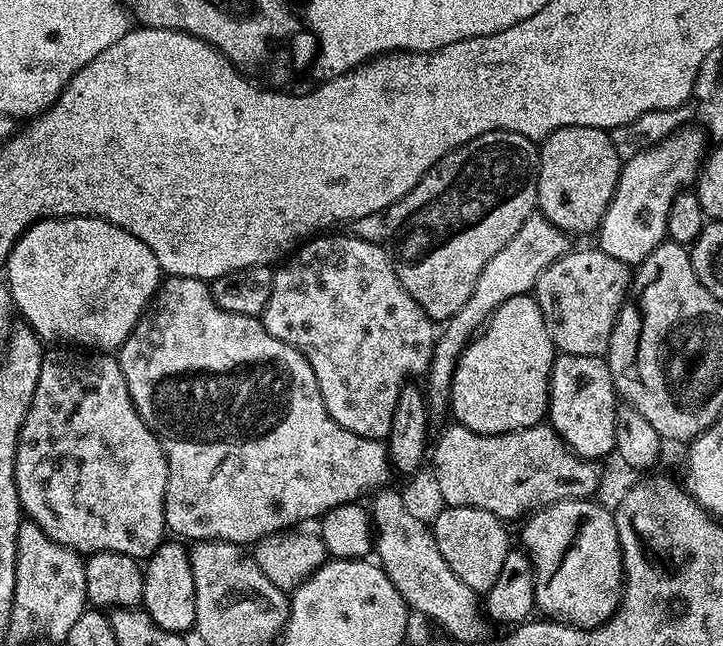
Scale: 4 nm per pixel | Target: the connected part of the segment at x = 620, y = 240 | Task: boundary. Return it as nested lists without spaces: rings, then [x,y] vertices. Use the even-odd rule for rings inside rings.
[[[681,127],[660,144],[623,161],[616,192],[598,229],[600,251],[610,254],[610,258],[618,258],[618,262],[635,266],[664,243],[668,234],[670,202],[695,181],[700,165],[704,163],[705,133],[696,128]]]

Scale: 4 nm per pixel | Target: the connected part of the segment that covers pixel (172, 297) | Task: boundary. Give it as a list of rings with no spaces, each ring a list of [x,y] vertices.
[[[168,276],[161,279],[160,286],[138,318],[134,330],[126,338],[126,342],[118,350],[120,369],[126,378],[126,386],[130,390],[130,398],[146,426],[158,438],[164,456],[168,459],[168,481],[166,482],[166,498],[164,499],[164,522],[173,537],[184,542],[201,540],[221,540],[241,546],[252,546],[266,536],[279,534],[293,526],[300,526],[303,520],[315,521],[323,518],[327,512],[343,504],[350,504],[361,499],[367,488],[379,489],[388,480],[390,461],[388,450],[383,440],[367,440],[334,422],[322,402],[322,394],[318,390],[318,378],[314,378],[314,370],[310,362],[294,346],[274,338],[257,317],[230,314],[230,310],[222,310],[214,302],[212,289],[205,281],[186,278],[185,276]]]

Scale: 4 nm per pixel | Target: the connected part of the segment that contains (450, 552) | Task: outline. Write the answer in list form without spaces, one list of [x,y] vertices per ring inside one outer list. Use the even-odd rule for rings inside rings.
[[[474,506],[445,507],[443,511],[437,514],[436,521],[431,521],[430,527],[442,558],[446,558],[446,566],[450,566],[470,590],[486,594],[498,579],[510,550],[505,521],[490,514],[490,510],[478,510]]]

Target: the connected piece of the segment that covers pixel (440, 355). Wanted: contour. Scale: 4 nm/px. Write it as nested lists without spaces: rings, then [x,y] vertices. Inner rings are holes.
[[[539,210],[533,212],[530,218],[526,218],[526,222],[522,222],[518,234],[514,234],[514,238],[510,238],[510,242],[506,242],[506,246],[502,246],[502,250],[498,250],[498,254],[494,254],[494,258],[490,258],[490,262],[486,262],[486,266],[482,266],[482,274],[478,274],[478,282],[474,282],[474,290],[470,290],[470,298],[466,298],[466,302],[462,304],[462,310],[455,312],[439,329],[436,345],[432,351],[432,360],[426,369],[429,388],[427,391],[429,393],[431,393],[430,391],[447,393],[451,389],[456,360],[463,354],[465,346],[472,341],[477,331],[487,324],[489,318],[494,314],[494,310],[498,306],[502,306],[502,302],[506,302],[506,298],[529,295],[535,289],[542,270],[546,270],[546,266],[550,266],[558,258],[566,255],[567,252],[573,251],[574,244],[571,242],[573,243],[569,233],[560,228],[555,228]]]

